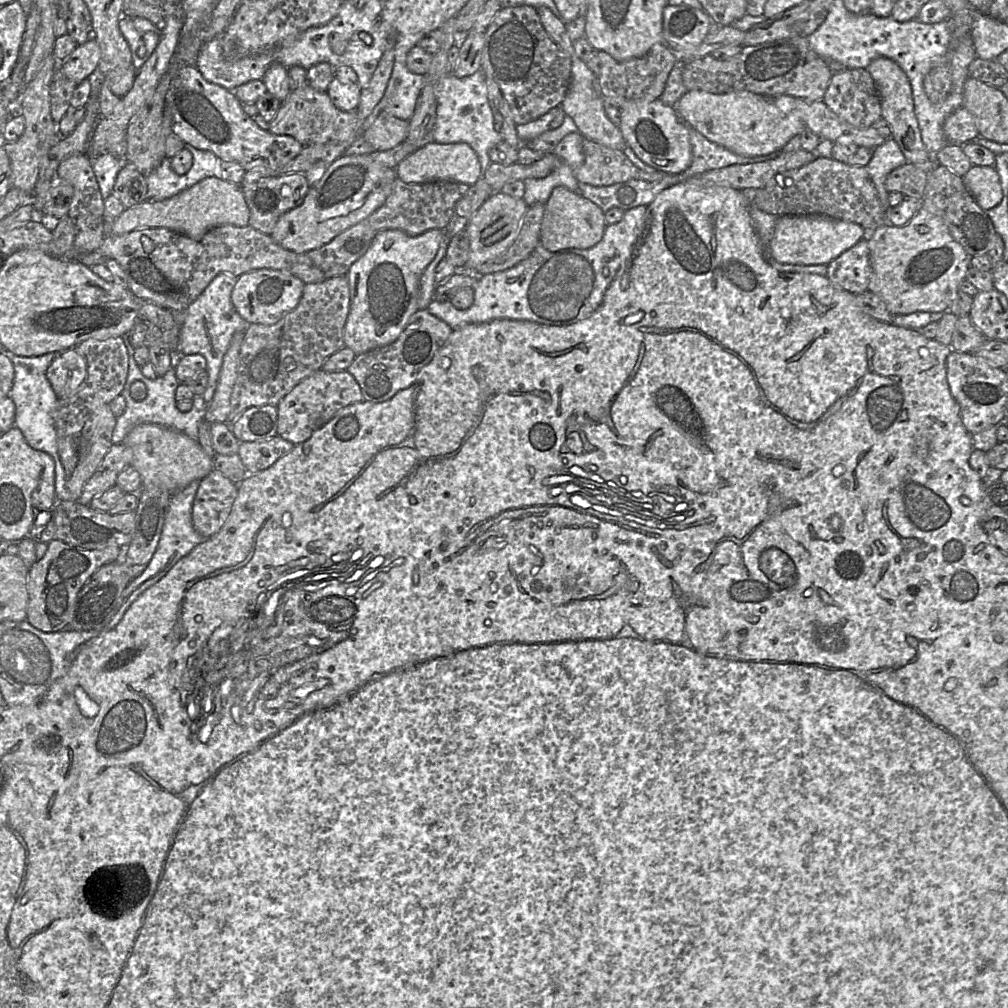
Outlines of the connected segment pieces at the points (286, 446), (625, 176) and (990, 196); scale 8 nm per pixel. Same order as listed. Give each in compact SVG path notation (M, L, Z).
M276 435L262 441L240 442L237 454L247 474L256 474L272 466L293 447L294 444Z
M588 138L583 139L583 152L584 160L577 169L574 169L575 177L578 182L590 184L592 186L609 186L632 179L659 181L665 175L670 175L660 171L656 173L646 173L632 164L623 151L609 148Z
M973 165L963 181L978 205L987 211L997 206L1003 197L1000 178L994 166Z

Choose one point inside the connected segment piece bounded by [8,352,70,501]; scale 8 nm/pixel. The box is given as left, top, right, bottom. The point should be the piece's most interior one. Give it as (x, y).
(35, 401)

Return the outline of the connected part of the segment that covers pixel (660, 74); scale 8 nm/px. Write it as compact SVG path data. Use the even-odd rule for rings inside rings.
M664 43L655 44L646 54L624 61L618 61L604 51L597 52L600 71L597 79L603 99L619 108L634 99L656 100L662 95L668 76L677 63L677 57Z

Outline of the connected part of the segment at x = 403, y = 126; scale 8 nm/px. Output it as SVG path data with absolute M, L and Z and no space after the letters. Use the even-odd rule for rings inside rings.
M382 111L362 133L362 137L374 151L387 151L406 140L408 128L409 121L398 119Z

